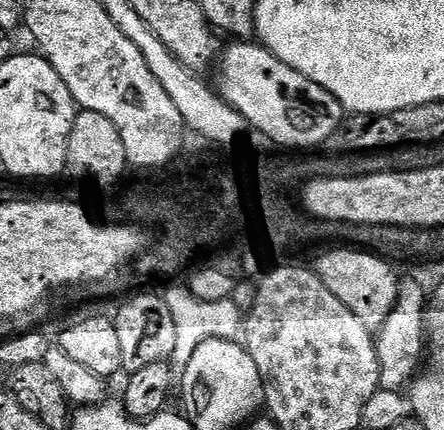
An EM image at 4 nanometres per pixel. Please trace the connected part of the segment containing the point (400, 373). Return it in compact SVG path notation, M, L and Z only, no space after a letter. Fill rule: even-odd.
M405 282L391 316L379 327L376 335L381 389L404 391L419 373L427 350L427 290L417 282ZM418 365L418 366L417 366Z

